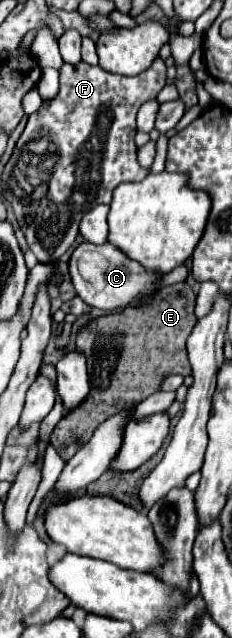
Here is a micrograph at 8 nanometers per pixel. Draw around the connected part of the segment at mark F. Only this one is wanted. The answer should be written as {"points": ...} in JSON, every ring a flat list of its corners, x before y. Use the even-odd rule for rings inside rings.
{"points":[[157,57,155,63,145,73,139,73,135,77,123,77,123,75,107,73,99,65,93,67,93,65,87,65,83,61,77,63,77,65,63,65,63,69,61,69,61,89,59,89,57,99,43,103,41,109,35,115,29,117,29,123,27,123,21,139,17,141,17,151,21,151,21,155,23,153,37,153,37,155,45,155,49,159,53,157,53,167,55,169,53,169,51,179,47,183,69,183,69,199,73,197,73,193,79,195,79,191,83,189,83,195,81,195,83,205,81,205,81,209,75,209,71,213,69,221,65,217,65,225,61,225,61,223,57,225,57,219,61,219,61,217,45,217,45,219,41,219,41,233,37,233,37,227,35,227,35,217,37,215,33,215,29,209,25,209,25,213,21,213,19,221,21,221,21,227,23,227,23,233,27,237,27,243,31,247,31,251,35,253,37,261,55,263,73,245,73,241,75,241,75,237,79,233,79,221,81,221,81,217,85,215,87,209,91,209,91,207,95,207,99,203,109,205,117,185,121,185,125,181,141,181,141,179,145,179,149,175,149,169,143,169,139,165,139,161,137,161,137,147,135,147,135,141,133,141,135,133,137,133,135,115,137,115,139,107,145,101,155,99,157,93,163,87,165,87,165,63,163,63,161,57],[61,231,63,231,63,235,59,235,59,237,45,237,43,239,43,235,47,235,47,233,61,233]]}

